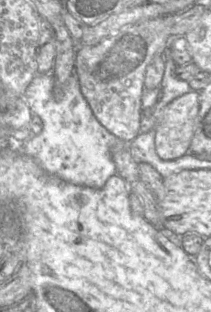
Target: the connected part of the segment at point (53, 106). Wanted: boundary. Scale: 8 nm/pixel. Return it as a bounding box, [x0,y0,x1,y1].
[16,72,128,188]

